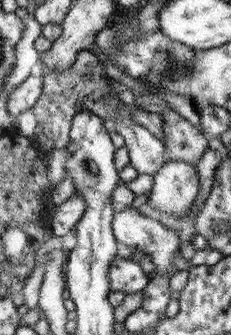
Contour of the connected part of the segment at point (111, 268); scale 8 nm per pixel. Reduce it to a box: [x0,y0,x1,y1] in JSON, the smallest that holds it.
[108,259,149,294]

